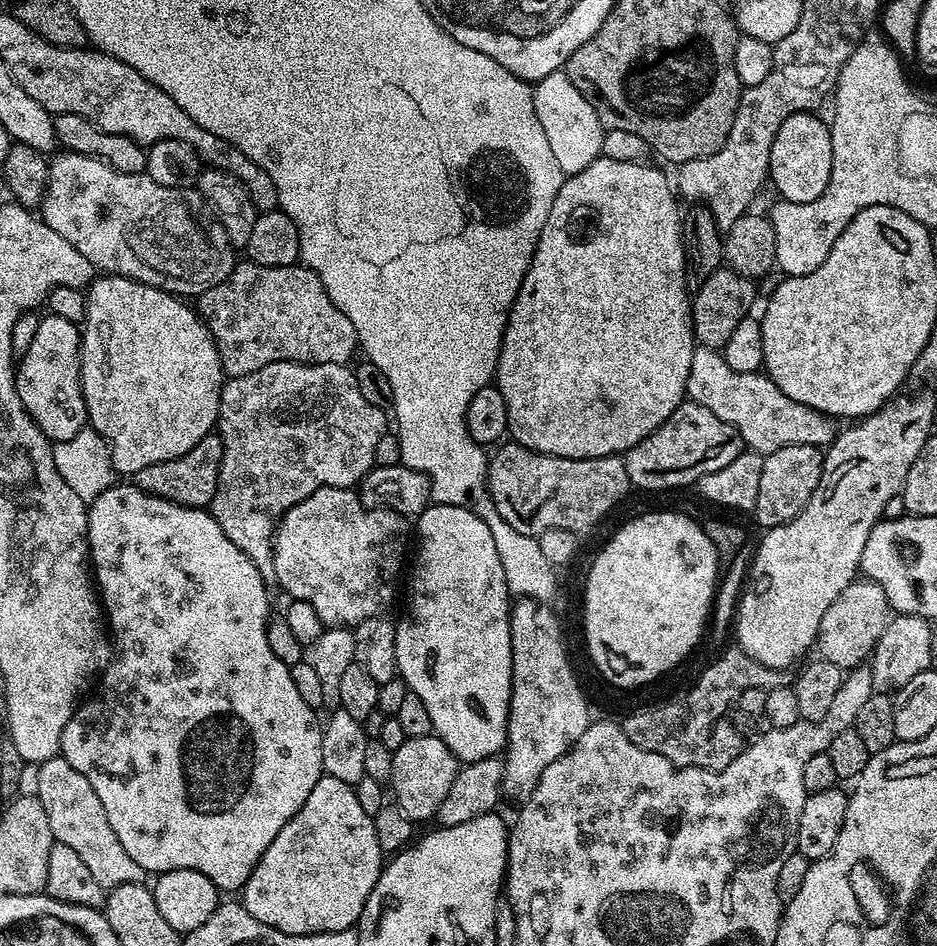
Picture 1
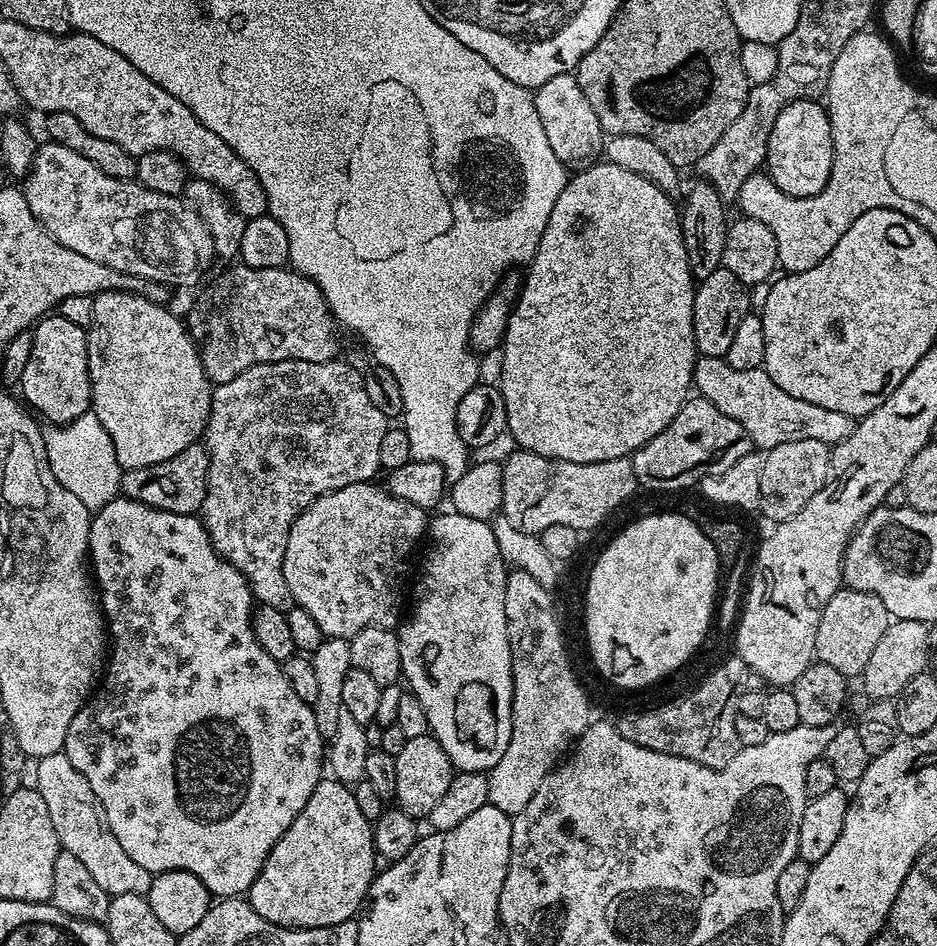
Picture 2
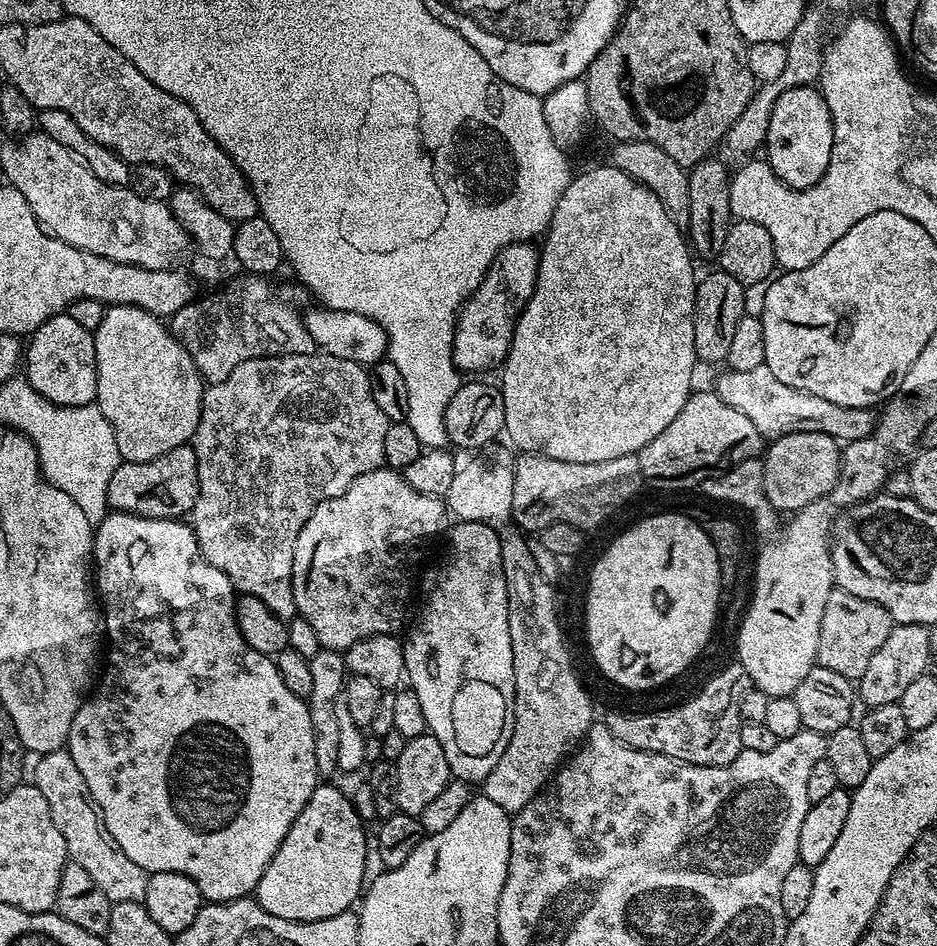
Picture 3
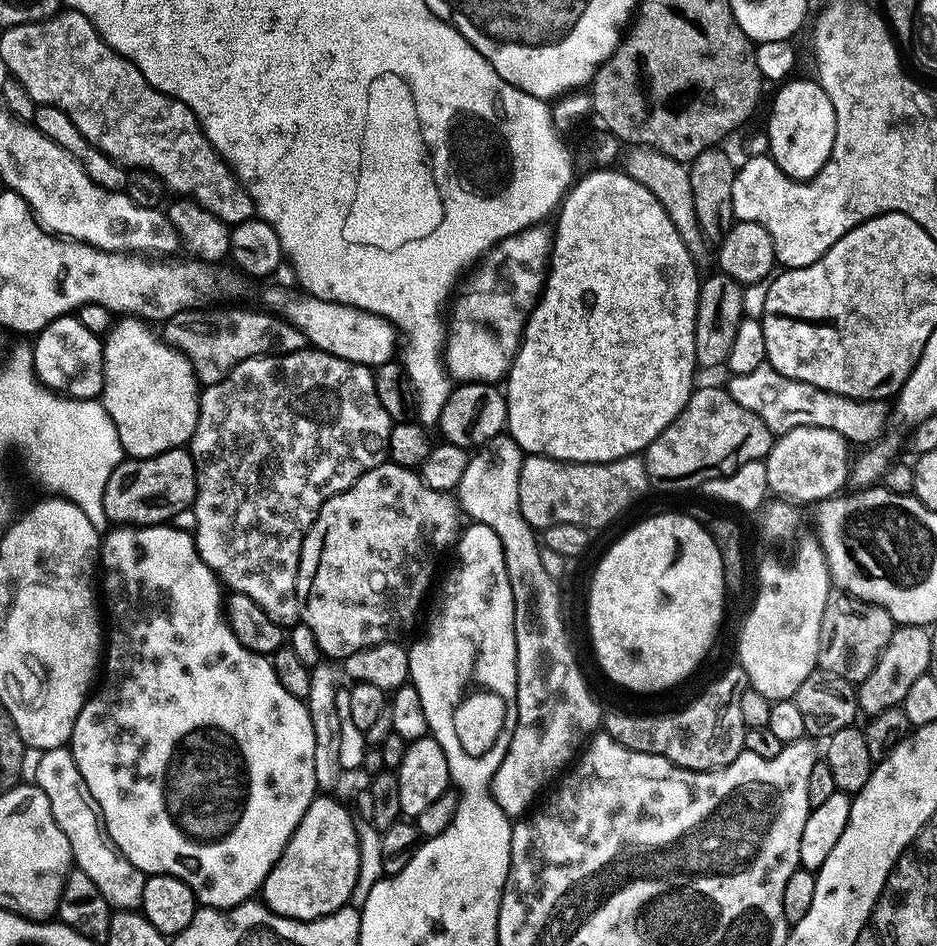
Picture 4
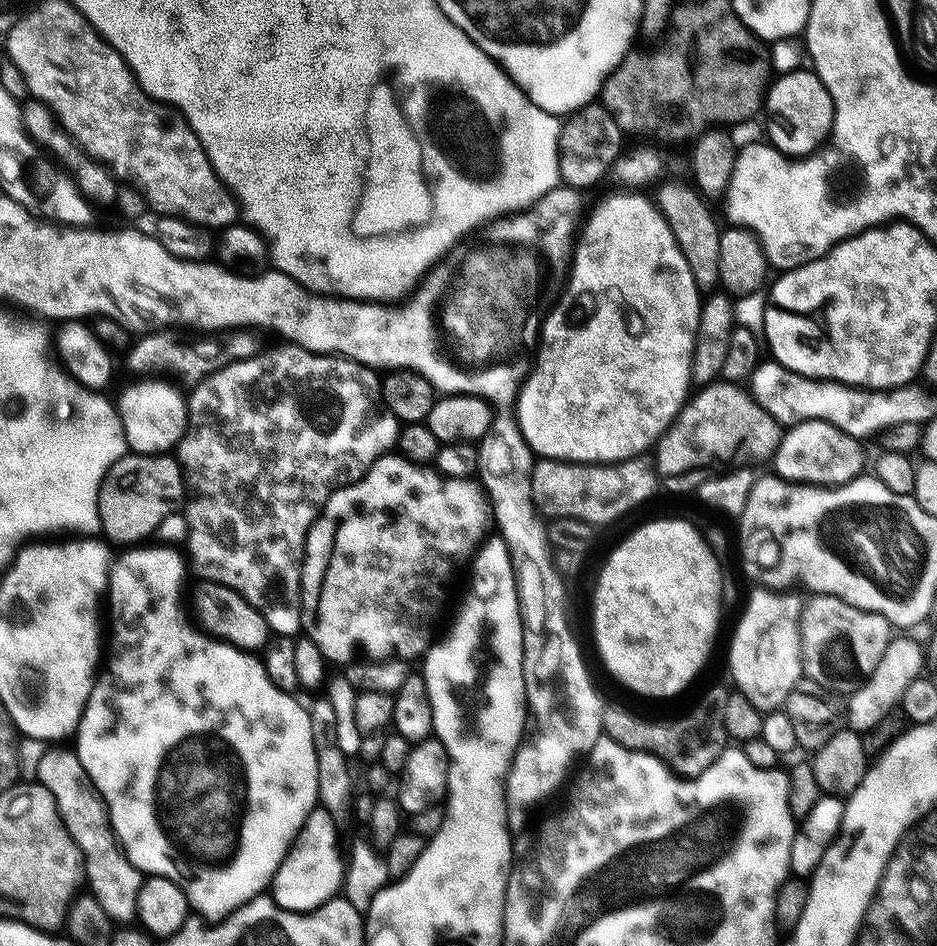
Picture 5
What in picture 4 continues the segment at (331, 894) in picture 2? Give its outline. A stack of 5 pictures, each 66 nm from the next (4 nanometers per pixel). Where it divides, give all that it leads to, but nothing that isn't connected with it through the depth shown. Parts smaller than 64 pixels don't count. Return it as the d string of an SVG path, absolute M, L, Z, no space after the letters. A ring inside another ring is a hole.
M320 794L310 802L306 814L302 814L302 822L298 822L290 842L286 842L278 862L274 862L270 874L264 880L262 900L271 912L295 920L317 920L345 907L351 901L348 899L360 880L360 836L356 833L357 821L349 809L348 813L338 801L331 800L328 796L331 795Z

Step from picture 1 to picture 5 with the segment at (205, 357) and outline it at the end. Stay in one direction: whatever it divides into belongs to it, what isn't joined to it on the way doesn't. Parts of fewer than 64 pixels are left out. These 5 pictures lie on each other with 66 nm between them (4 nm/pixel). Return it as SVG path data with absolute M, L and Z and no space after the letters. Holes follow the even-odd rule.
M136 378L120 392L118 411L128 448L141 456L168 454L180 443L188 428L188 402L185 393L179 392L164 378Z

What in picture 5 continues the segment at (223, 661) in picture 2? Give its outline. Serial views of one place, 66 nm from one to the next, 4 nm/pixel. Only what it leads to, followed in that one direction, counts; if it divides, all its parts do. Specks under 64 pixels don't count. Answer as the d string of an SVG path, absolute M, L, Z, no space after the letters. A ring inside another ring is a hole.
M128 546L123 549L124 552L120 557L111 561L108 570L108 587L106 589L106 612L112 615L112 637L106 640L106 659L102 664L102 671L97 675L96 685L92 687L90 698L84 707L84 713L80 719L74 733L74 750L78 754L78 758L82 762L82 766L86 770L86 774L90 778L90 782L96 787L96 793L104 801L104 806L108 810L108 820L112 823L112 829L116 832L116 839L119 840L121 848L124 849L126 858L138 869L141 874L148 876L161 876L170 882L174 882L183 890L188 899L189 909L195 915L203 918L208 922L222 920L230 915L236 908L241 908L246 902L250 902L255 896L261 895L271 885L274 874L278 870L278 866L282 862L282 858L286 858L289 846L296 841L296 835L302 830L302 822L306 822L306 818L317 807L320 795L318 794L318 758L314 754L314 730L312 729L312 714L307 707L304 708L296 701L297 697L290 692L278 690L278 686L274 686L274 682L270 682L270 678L264 669L263 659L257 658L251 652L244 652L241 648L236 648L233 644L225 644L209 635L208 632L201 630L195 623L194 625L188 621L188 616L184 613L184 608L180 605L180 591L184 588L184 564L186 568L186 560L183 555L180 556L175 547L159 546L160 548L144 548L148 546Z

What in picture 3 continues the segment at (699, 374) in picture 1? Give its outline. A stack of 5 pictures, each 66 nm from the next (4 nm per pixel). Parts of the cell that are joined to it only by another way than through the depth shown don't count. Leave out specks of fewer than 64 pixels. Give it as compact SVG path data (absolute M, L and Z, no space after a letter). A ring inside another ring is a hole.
M764 364L758 366L758 370L724 370L717 378L714 390L724 402L734 406L734 410L746 414L746 418L758 426L765 438L777 438L795 432L817 432L830 435L839 442L847 442L871 436L876 429L878 416L873 409L838 406L838 402L828 402L818 394L786 386L786 382L778 382L778 378L774 378Z

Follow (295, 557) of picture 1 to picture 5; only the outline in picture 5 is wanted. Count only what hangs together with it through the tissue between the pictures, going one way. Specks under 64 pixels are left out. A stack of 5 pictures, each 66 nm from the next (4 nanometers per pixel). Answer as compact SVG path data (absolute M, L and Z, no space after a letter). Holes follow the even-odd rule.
M399 454L380 456L366 470L361 480L355 480L344 488L339 488L324 503L324 509L319 518L312 523L312 529L308 531L308 540L304 543L304 565L302 566L302 578L300 579L300 622L303 635L318 650L322 650L325 661L329 665L340 664L347 666L360 658L369 660L407 660L415 661L414 658L423 657L433 643L431 636L432 623L440 612L440 599L444 596L444 583L452 576L456 563L465 556L473 555L477 544L485 537L484 531L490 528L490 510L482 497L480 486L473 479L458 480L440 475L431 467L421 466L410 462L406 457Z

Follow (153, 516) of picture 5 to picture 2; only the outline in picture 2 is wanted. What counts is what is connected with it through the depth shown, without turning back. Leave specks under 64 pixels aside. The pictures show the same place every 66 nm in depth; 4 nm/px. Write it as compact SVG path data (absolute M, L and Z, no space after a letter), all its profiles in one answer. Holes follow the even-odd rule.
M197 442L182 450L182 454L174 454L174 458L166 462L154 462L154 466L127 469L120 477L120 492L128 499L142 502L151 508L195 516L206 498L209 470L208 450L203 443Z

